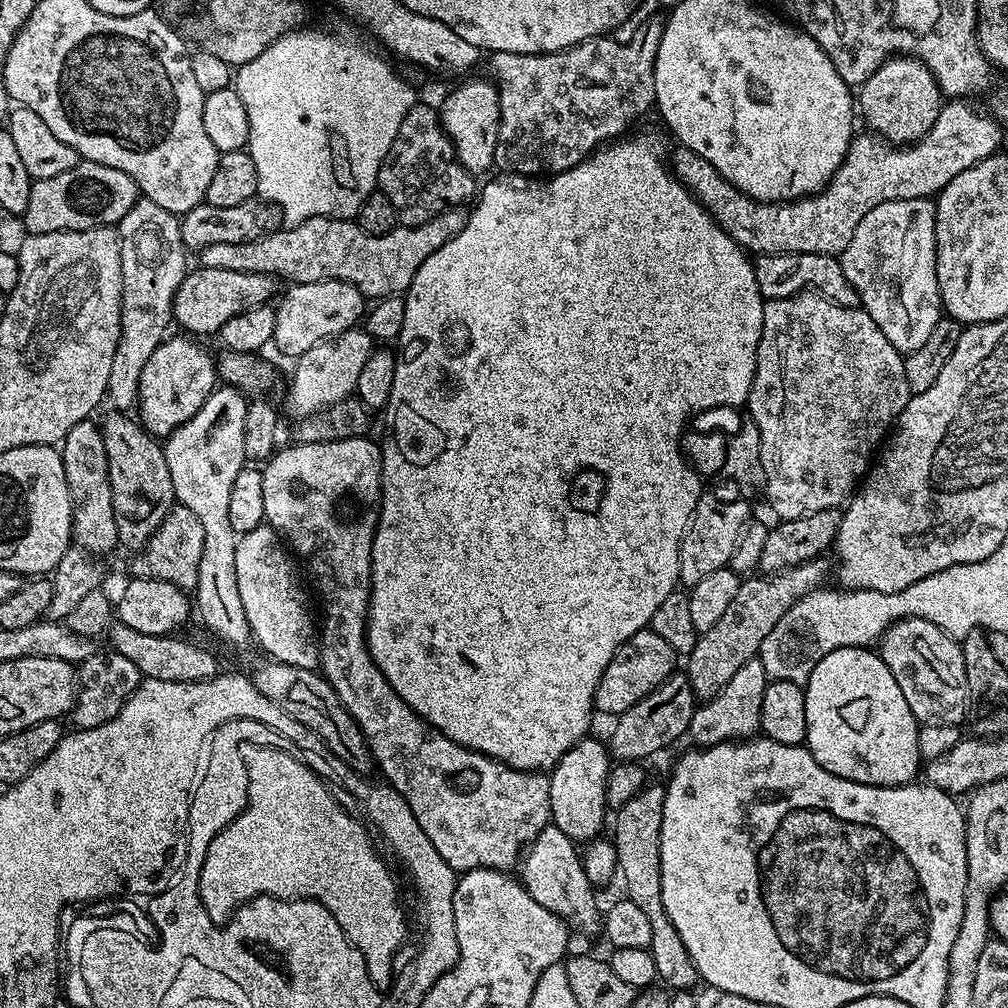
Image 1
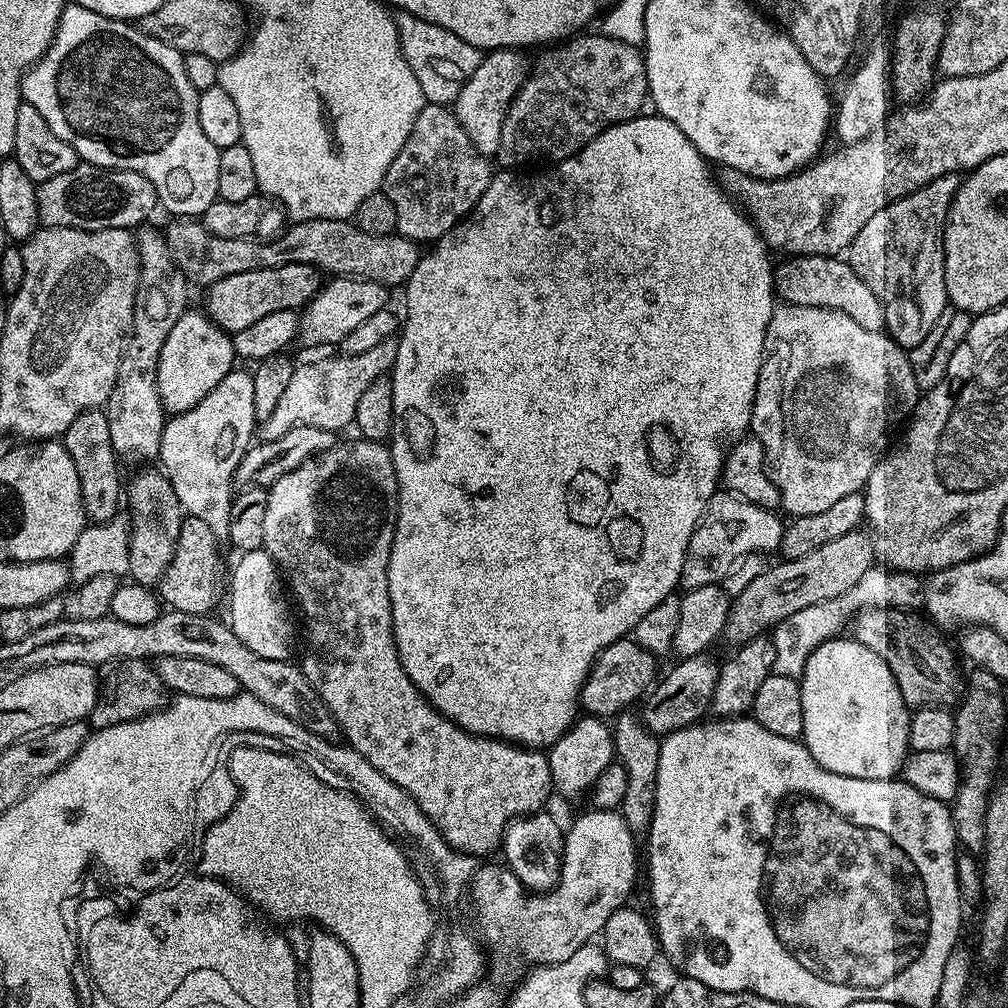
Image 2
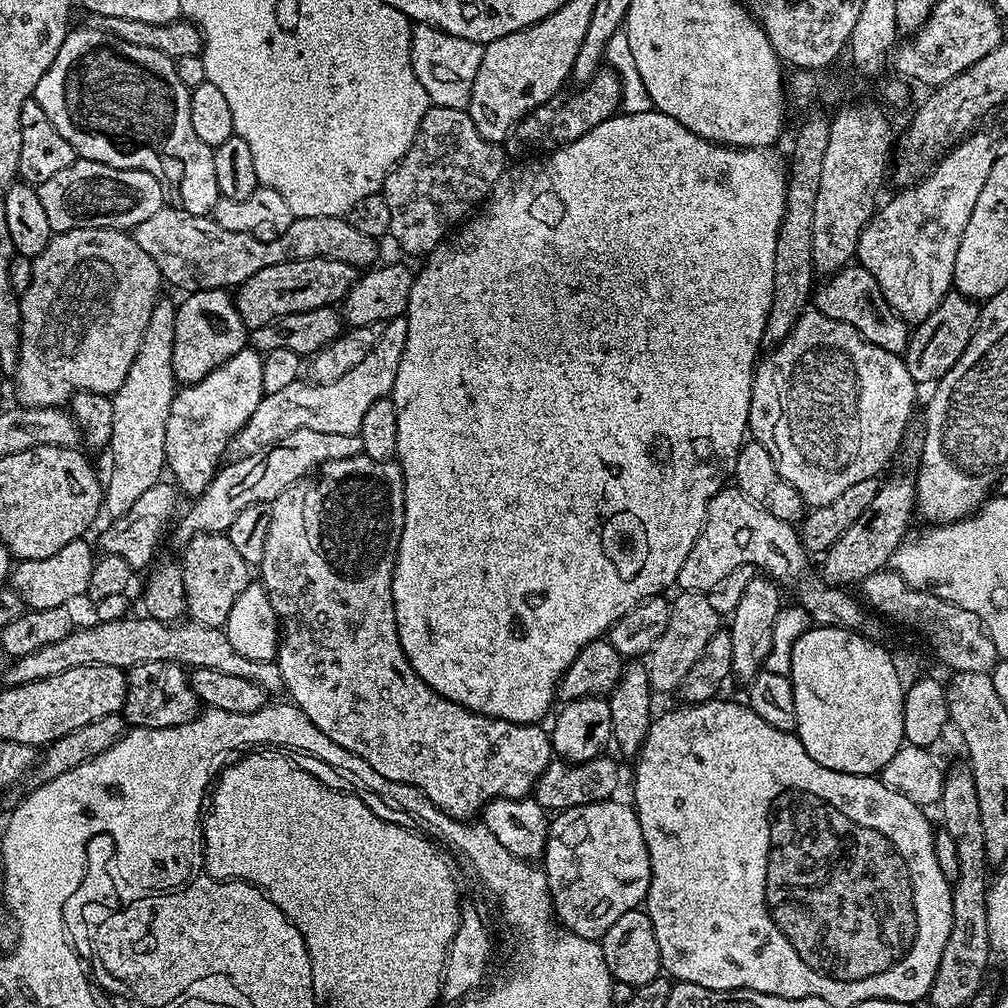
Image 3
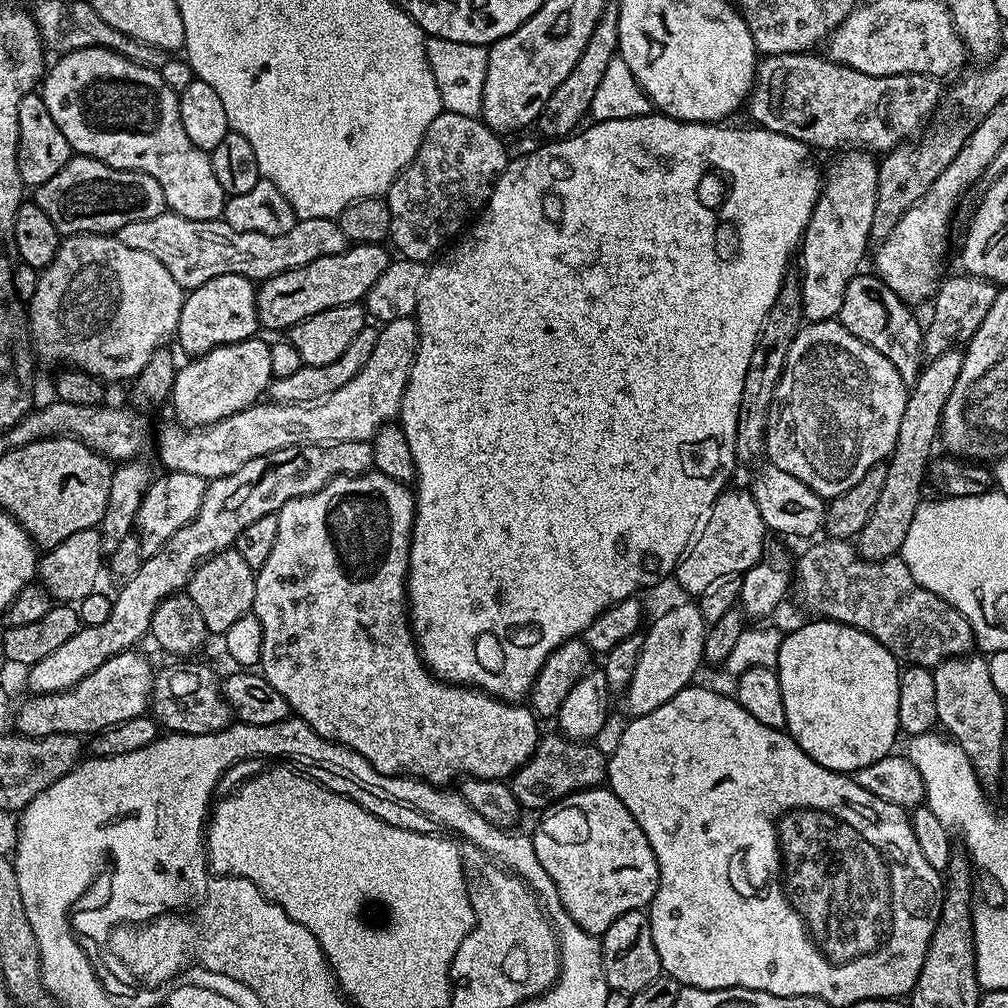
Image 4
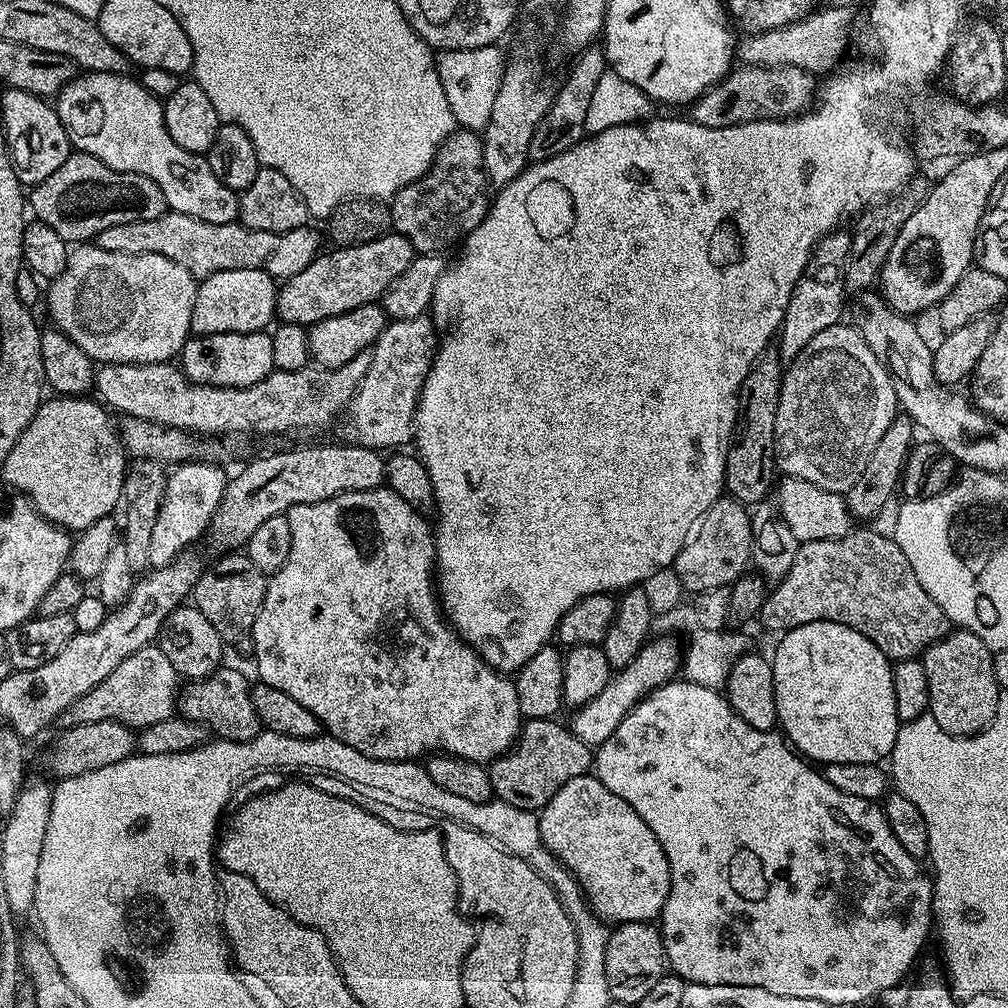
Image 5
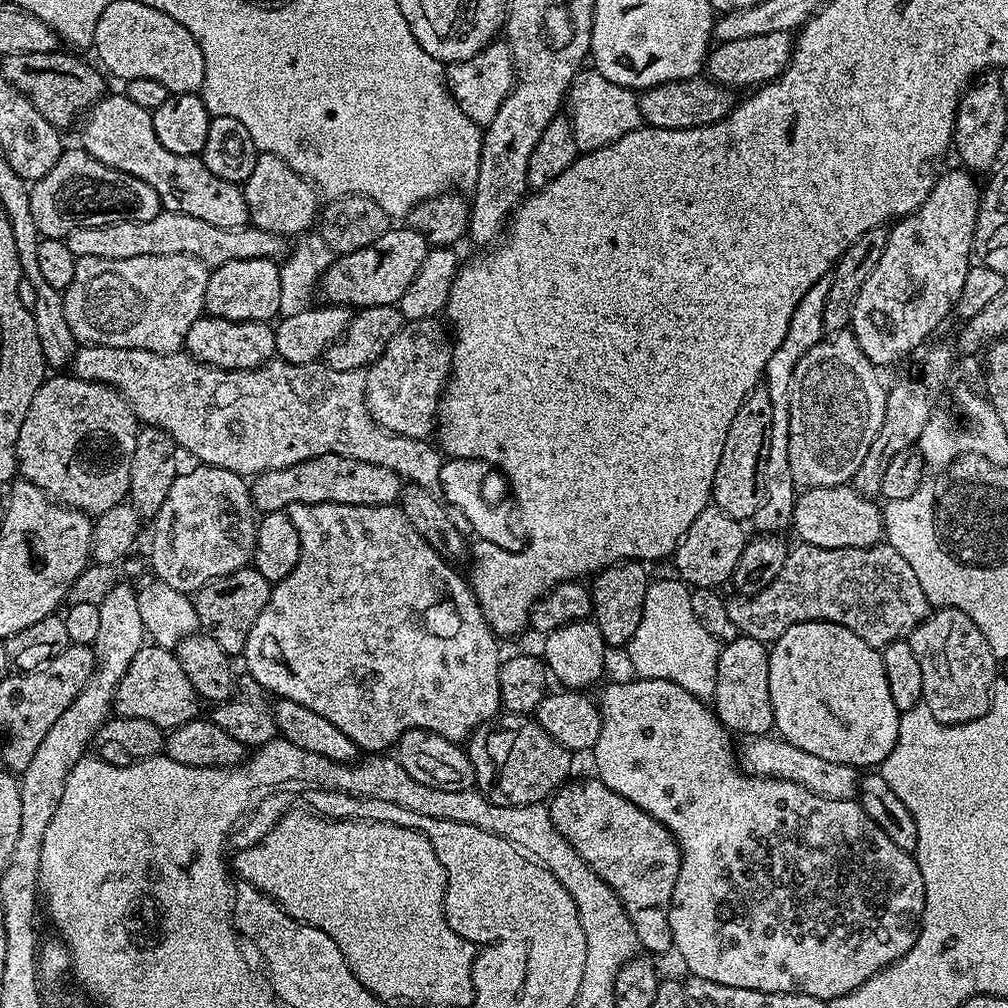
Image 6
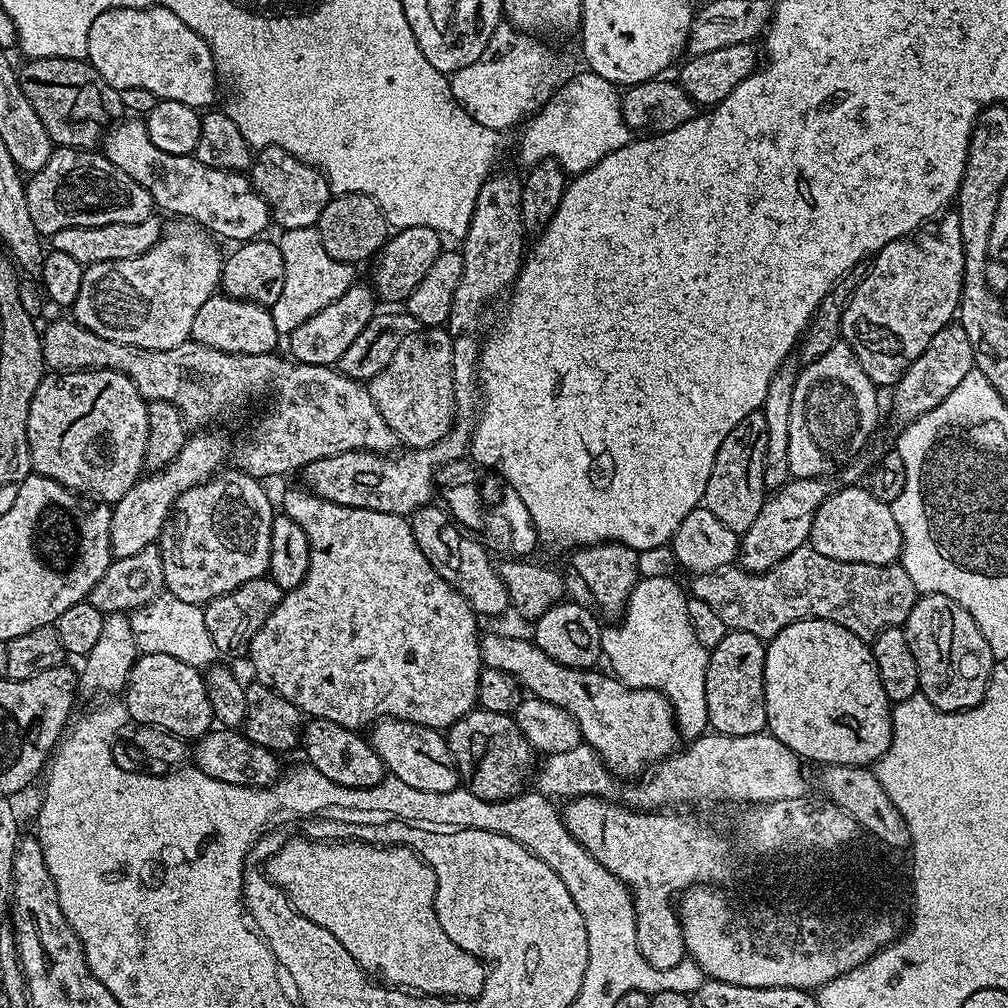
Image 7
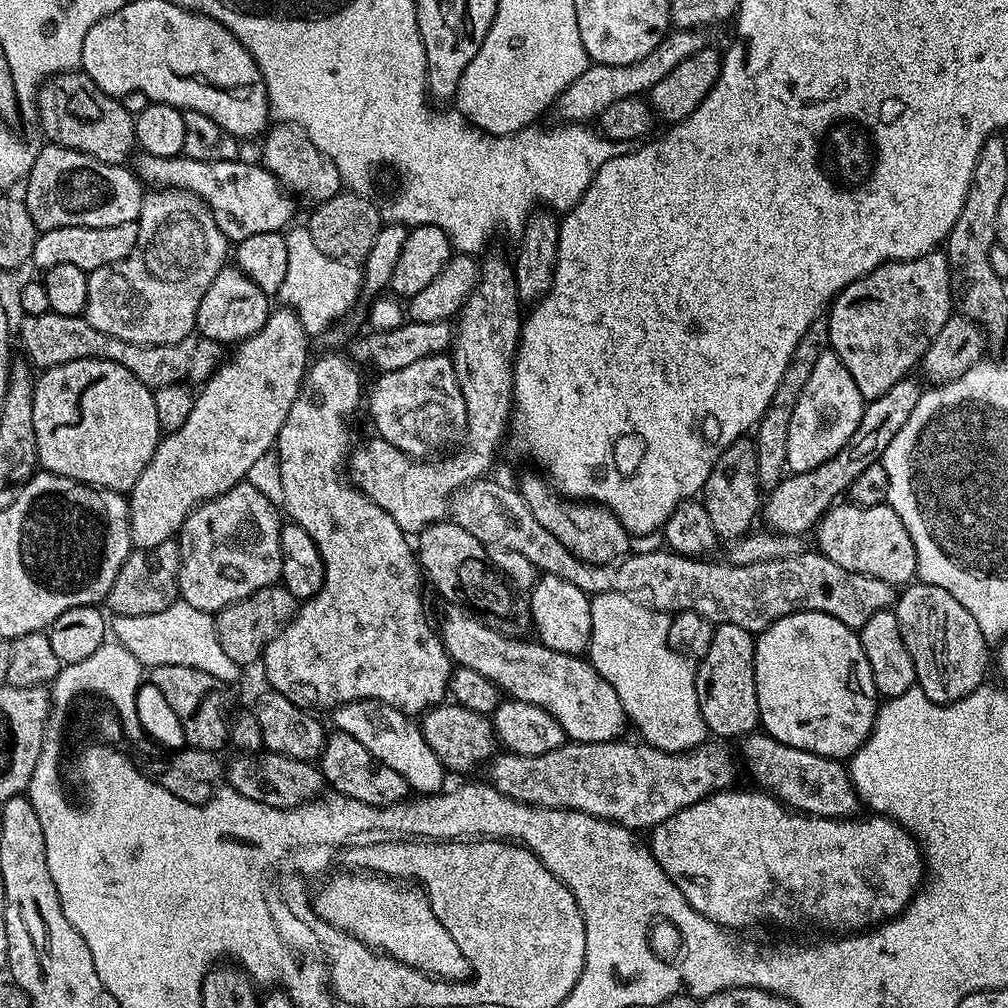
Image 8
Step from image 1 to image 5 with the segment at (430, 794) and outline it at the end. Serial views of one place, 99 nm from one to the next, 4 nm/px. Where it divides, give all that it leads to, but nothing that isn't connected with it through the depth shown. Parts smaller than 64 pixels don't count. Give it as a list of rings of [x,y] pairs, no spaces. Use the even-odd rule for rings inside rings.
[[[386,486],[344,492],[341,496],[313,504],[299,504],[286,515],[290,526],[290,554],[286,554],[284,565],[267,577],[262,606],[250,629],[252,652],[256,655],[256,672],[260,675],[257,677],[263,683],[274,686],[274,690],[290,694],[294,702],[302,702],[302,706],[306,706],[306,710],[310,710],[310,714],[320,720],[320,727],[327,735],[346,742],[346,746],[354,746],[354,750],[362,750],[362,754],[370,758],[416,760],[429,754],[443,754],[487,765],[504,755],[516,743],[522,727],[516,685],[507,675],[495,672],[480,659],[456,635],[447,619],[442,618],[433,577],[432,580],[428,577],[434,572],[436,544],[433,529],[424,525],[425,517],[402,502],[402,498],[398,498],[398,494]]]

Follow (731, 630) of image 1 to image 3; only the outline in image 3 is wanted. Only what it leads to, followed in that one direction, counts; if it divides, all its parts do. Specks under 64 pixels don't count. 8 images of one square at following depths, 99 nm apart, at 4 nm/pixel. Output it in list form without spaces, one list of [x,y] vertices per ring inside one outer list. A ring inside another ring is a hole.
[[[908,475],[896,476],[888,481],[885,479],[866,514],[862,514],[862,518],[858,518],[858,522],[854,522],[854,526],[850,526],[850,530],[846,530],[846,534],[842,534],[842,538],[838,538],[838,542],[834,542],[834,546],[823,553],[823,583],[828,586],[856,586],[870,574],[885,571],[891,565],[894,550],[898,550],[898,546],[909,535],[908,523],[912,516],[914,520],[915,509],[916,486],[913,477]]]

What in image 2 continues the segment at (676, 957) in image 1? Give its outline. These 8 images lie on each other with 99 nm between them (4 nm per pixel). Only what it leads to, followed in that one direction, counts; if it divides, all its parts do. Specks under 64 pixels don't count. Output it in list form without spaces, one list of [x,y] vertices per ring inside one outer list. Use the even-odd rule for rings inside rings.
[[[625,710],[615,717],[611,725],[615,755],[626,770],[626,794],[619,806],[619,813],[624,817],[626,826],[634,834],[647,833],[654,814],[654,794],[658,778],[658,754],[660,740],[648,729],[635,711]],[[616,723],[616,724],[615,724]]]

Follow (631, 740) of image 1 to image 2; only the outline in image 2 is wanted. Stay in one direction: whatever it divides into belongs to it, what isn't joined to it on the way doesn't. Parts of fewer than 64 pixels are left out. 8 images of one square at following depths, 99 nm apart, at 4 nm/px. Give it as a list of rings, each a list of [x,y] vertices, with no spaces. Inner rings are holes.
[[[707,651],[700,652],[697,656],[677,659],[677,664],[669,670],[668,676],[661,675],[655,687],[647,693],[643,701],[642,719],[657,738],[669,736],[671,732],[677,732],[691,724],[699,724],[709,715],[714,686],[718,686],[720,673],[720,664],[712,655],[711,651]]]

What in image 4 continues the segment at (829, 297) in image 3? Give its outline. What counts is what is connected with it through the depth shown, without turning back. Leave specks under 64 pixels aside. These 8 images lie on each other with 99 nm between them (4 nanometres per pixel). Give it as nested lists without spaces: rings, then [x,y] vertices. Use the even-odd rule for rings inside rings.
[[[856,275],[850,282],[850,286],[846,286],[846,298],[842,298],[842,310],[838,317],[840,324],[846,326],[846,330],[850,330],[850,334],[854,334],[854,338],[858,338],[874,350],[878,350],[878,354],[886,357],[894,366],[894,370],[898,370],[898,374],[904,379],[905,384],[911,386],[916,383],[916,377],[919,376],[922,367],[924,330],[921,321],[916,321],[915,314],[908,309],[911,307],[901,296],[894,294],[894,290],[890,290],[890,286],[886,286],[886,282],[881,280],[879,275],[864,275]]]

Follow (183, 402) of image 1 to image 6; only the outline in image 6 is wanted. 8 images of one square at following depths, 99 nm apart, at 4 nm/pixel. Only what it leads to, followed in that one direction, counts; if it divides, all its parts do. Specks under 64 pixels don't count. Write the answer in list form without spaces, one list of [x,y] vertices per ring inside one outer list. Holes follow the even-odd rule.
[[[242,258],[211,269],[206,282],[204,312],[234,322],[272,322],[280,316],[281,265],[266,258]]]

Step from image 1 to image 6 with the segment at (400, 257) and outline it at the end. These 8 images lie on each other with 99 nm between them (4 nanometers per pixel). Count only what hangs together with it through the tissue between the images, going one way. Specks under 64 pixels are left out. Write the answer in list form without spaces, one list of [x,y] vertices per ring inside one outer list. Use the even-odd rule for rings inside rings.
[[[161,210],[158,218],[150,222],[110,222],[106,226],[82,226],[66,238],[70,254],[77,258],[142,258],[143,256],[169,256],[182,254],[193,256],[209,269],[222,266],[226,262],[238,262],[242,258],[266,258],[279,261],[289,251],[290,244],[285,237],[270,230],[245,226],[223,228],[210,226],[202,218],[190,218],[190,214]]]

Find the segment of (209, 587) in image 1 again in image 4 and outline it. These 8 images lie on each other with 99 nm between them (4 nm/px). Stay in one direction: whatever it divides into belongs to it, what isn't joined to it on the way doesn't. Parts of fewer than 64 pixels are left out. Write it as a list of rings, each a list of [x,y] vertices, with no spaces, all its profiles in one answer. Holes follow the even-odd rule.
[[[260,339],[223,344],[189,359],[189,364],[181,363],[176,369],[170,397],[170,405],[176,411],[175,419],[186,428],[205,428],[257,403],[263,397],[260,395],[269,391],[274,379],[270,370],[272,344]]]

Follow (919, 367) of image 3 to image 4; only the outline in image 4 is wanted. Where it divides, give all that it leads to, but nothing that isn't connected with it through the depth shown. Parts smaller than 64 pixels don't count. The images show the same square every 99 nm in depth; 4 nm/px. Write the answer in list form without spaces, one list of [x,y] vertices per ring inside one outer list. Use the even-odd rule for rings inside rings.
[[[959,274],[960,276],[945,275],[941,279],[932,304],[932,317],[928,324],[923,325],[924,350],[923,355],[931,358],[941,356],[947,352],[959,349],[967,345],[973,334],[982,326],[982,321],[994,306],[994,298],[998,291],[997,285],[990,280],[983,280],[977,276]]]

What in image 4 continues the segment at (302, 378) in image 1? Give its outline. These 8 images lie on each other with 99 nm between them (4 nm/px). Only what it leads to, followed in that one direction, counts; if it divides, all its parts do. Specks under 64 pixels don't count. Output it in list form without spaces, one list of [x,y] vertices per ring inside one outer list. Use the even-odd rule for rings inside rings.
[[[412,316],[390,320],[380,328],[378,342],[374,342],[374,350],[370,353],[366,366],[362,366],[362,370],[358,370],[358,374],[354,374],[354,378],[350,378],[346,386],[338,386],[338,390],[334,390],[323,400],[306,404],[257,402],[246,410],[230,414],[218,422],[206,425],[205,428],[186,428],[179,422],[171,422],[172,424],[166,425],[156,436],[156,456],[160,459],[161,469],[198,474],[202,479],[211,482],[234,474],[234,470],[242,470],[242,466],[246,466],[246,462],[254,462],[254,458],[262,458],[274,450],[282,450],[295,444],[327,446],[338,442],[371,441],[383,424],[395,421],[399,417],[402,394],[410,378],[419,341],[420,332],[416,329],[416,321]]]

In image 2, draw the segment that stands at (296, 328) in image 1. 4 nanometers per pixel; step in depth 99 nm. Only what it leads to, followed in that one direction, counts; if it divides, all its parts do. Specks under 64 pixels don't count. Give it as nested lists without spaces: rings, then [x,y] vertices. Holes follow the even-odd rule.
[[[332,276],[319,290],[309,304],[299,313],[299,343],[332,344],[338,346],[346,334],[350,334],[366,318],[378,314],[389,303],[389,289],[376,280],[367,280],[361,276]]]

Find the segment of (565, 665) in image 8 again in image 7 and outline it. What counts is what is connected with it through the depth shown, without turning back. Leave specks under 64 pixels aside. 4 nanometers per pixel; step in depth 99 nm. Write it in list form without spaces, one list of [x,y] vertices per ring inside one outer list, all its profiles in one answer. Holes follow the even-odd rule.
[[[496,632],[489,636],[481,635],[480,658],[483,667],[497,668],[515,677],[525,693],[546,702],[554,702],[554,706],[562,706],[562,710],[574,716],[580,727],[583,743],[589,744],[603,758],[604,765],[618,778],[634,778],[647,773],[681,747],[682,737],[676,726],[676,712],[662,692],[654,692],[649,688],[628,688],[611,674],[603,676],[600,670],[562,666],[554,662],[554,658],[550,658],[550,654],[543,652],[531,639],[519,640],[516,636],[499,636]]]

